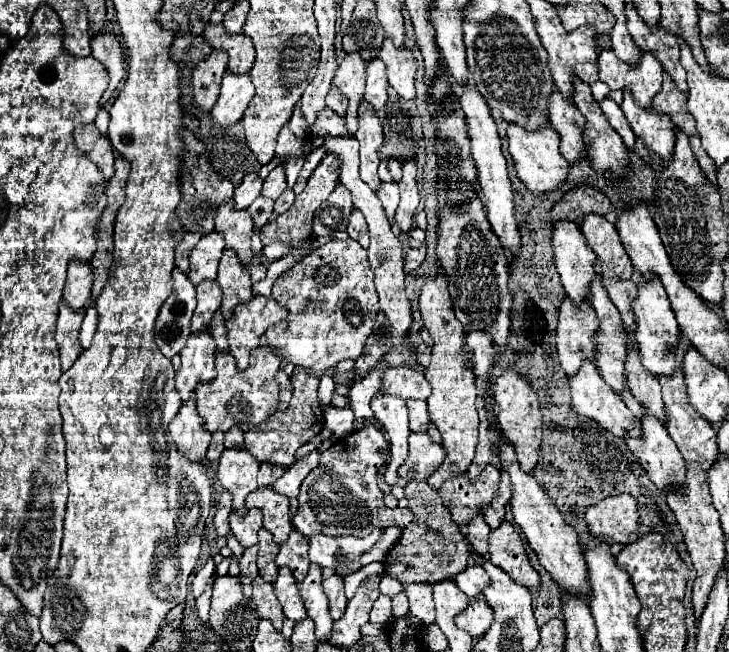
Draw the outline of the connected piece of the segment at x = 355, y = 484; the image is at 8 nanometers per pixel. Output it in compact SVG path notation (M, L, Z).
M373 423L351 433L343 441L333 443L325 453L321 453L319 465L303 479L299 491L299 509L293 515L293 527L305 537L329 535L329 537L367 537L373 529L401 527L405 529L413 521L409 507L387 507L383 503L383 491L377 485L377 471L389 459L389 443L385 441L381 429Z

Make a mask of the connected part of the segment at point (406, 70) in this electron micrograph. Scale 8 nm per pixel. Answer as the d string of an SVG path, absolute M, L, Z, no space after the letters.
M389 39L383 41L383 47L379 51L379 57L381 61L387 65L387 79L389 79L389 85L399 93L401 99L409 101L415 97L415 71L417 71L417 65L415 65L415 59L411 55L409 49L395 49L393 43Z

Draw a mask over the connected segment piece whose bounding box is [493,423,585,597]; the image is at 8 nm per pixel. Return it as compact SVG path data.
M493 425L493 433L497 435L497 449L501 459L501 471L505 471L513 485L513 497L511 497L511 513L515 523L521 527L527 543L537 553L539 563L549 571L553 581L559 583L561 589L567 589L571 593L577 593L579 597L585 597L585 561L581 561L581 545L575 529L563 521L563 515L559 513L557 505L549 497L549 493L537 483L537 479L531 473L525 473L519 467L519 461L515 457L515 449L509 441L505 441L499 425Z

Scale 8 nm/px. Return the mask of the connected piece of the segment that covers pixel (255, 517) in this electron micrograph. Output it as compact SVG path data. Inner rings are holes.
M249 509L247 517L237 517L237 513L231 513L229 525L241 547L247 549L257 543L257 531L263 527L263 517L259 509Z

